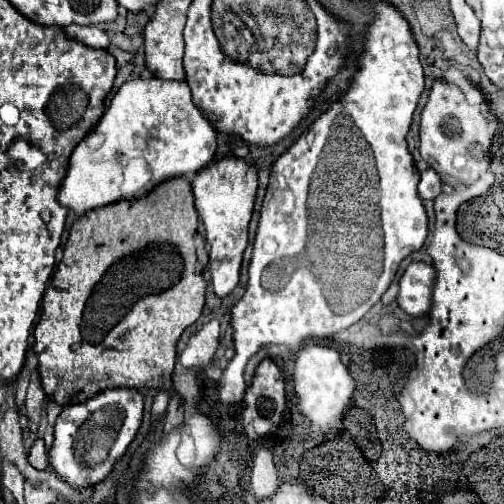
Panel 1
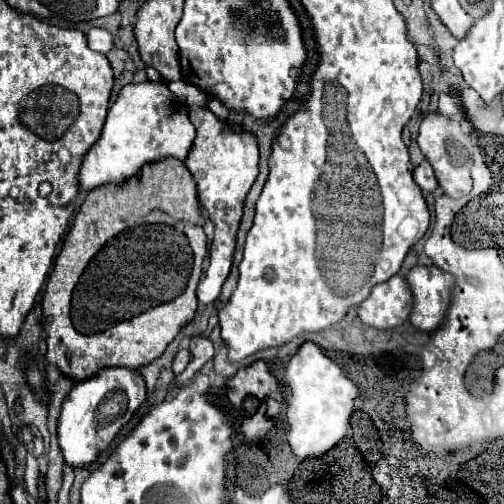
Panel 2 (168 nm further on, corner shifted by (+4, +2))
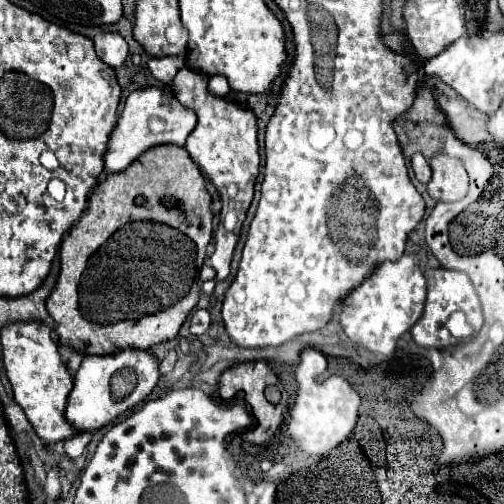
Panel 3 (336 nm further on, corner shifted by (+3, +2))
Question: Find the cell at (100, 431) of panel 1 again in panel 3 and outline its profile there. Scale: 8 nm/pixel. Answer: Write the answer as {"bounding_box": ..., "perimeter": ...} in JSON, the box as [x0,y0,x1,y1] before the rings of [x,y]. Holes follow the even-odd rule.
{"bounding_box":[65,349,159,433],"perimeter":[[[125,349],[113,355],[87,355],[75,375],[73,389],[67,399],[65,417],[79,433],[95,433],[107,423],[113,423],[121,413],[141,403],[159,381],[157,359],[149,351]]]}

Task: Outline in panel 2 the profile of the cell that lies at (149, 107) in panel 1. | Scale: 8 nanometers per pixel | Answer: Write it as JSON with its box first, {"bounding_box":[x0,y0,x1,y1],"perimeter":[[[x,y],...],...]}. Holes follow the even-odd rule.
{"bounding_box":[80,83,196,191],"perimeter":[[[130,83],[120,91],[116,103],[110,107],[100,139],[92,145],[82,161],[80,187],[92,191],[106,183],[120,185],[128,177],[136,175],[142,165],[164,157],[176,157],[184,161],[194,137],[196,129],[188,119],[188,111],[176,101],[166,83]]]}

